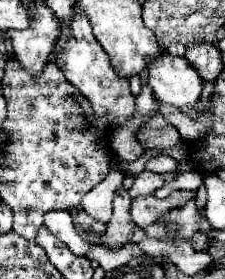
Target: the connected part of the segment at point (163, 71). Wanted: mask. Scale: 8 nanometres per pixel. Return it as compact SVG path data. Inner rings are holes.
M164 51L156 59L150 59L148 71L148 85L158 101L178 109L198 103L204 85L196 69L184 57L174 57Z

